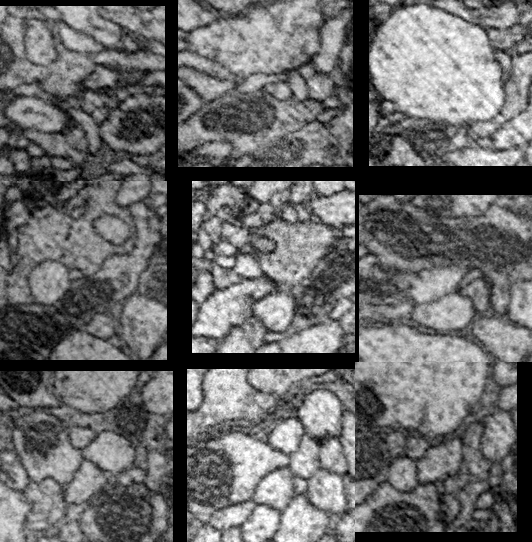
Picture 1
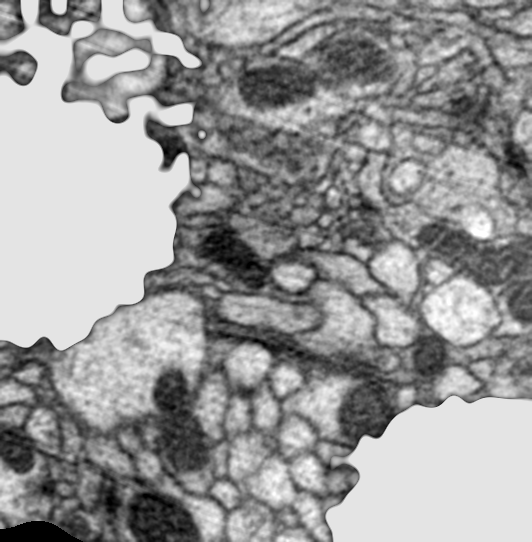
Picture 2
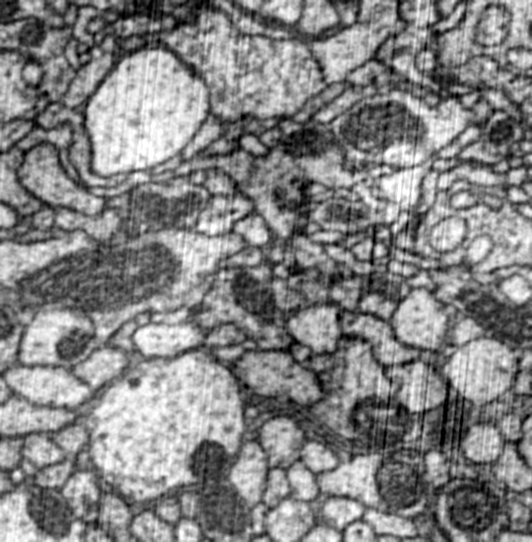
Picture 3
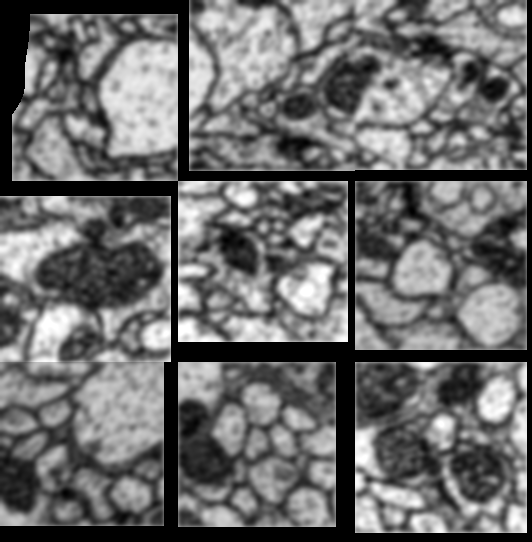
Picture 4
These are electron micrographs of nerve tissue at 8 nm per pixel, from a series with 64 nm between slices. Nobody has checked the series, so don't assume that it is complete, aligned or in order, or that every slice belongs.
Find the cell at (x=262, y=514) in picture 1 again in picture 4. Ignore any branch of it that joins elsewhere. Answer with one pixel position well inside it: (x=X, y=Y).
(x=362, y=511)

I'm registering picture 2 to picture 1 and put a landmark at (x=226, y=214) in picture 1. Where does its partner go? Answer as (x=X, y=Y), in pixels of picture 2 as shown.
(x=320, y=186)

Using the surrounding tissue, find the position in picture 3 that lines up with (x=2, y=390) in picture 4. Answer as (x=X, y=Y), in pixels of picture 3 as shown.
(x=14, y=415)

